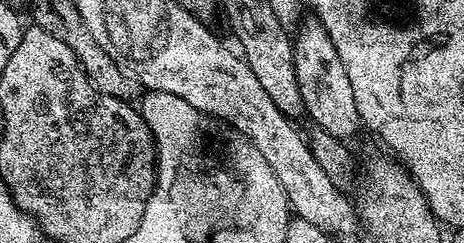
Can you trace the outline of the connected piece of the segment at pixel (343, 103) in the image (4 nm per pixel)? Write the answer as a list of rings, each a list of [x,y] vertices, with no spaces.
[[[316,18],[307,20],[296,29],[298,32],[293,36],[295,74],[299,78],[299,90],[303,94],[305,111],[308,119],[313,119],[312,123],[316,127],[327,130],[331,138],[352,141],[352,136],[357,131],[362,131],[363,125],[359,110],[355,106],[351,78],[347,78],[347,70],[321,21]]]

